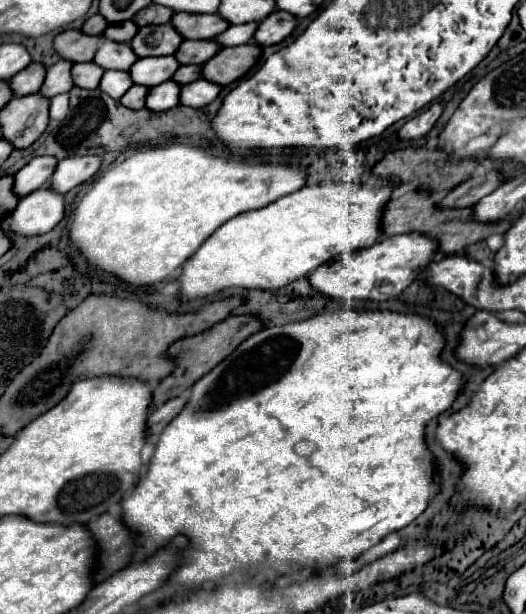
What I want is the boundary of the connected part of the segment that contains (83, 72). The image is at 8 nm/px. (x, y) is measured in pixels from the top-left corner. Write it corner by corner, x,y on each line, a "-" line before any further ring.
90,61
90,63
76,63
72,75
74,75
74,85
86,87
86,89
94,89
94,87
100,85
104,69
98,67
94,61

